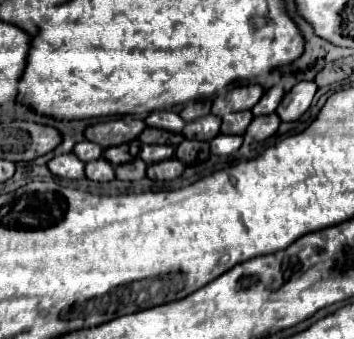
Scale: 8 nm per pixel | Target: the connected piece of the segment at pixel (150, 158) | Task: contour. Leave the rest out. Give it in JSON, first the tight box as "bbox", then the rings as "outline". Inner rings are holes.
{"bbox":[139,145,175,165],"outline":[[[143,145],[143,147],[141,147],[141,153],[139,153],[139,157],[141,157],[147,165],[165,161],[165,159],[169,159],[169,157],[173,157],[173,155],[175,155],[175,147],[171,147],[171,145]]]}

